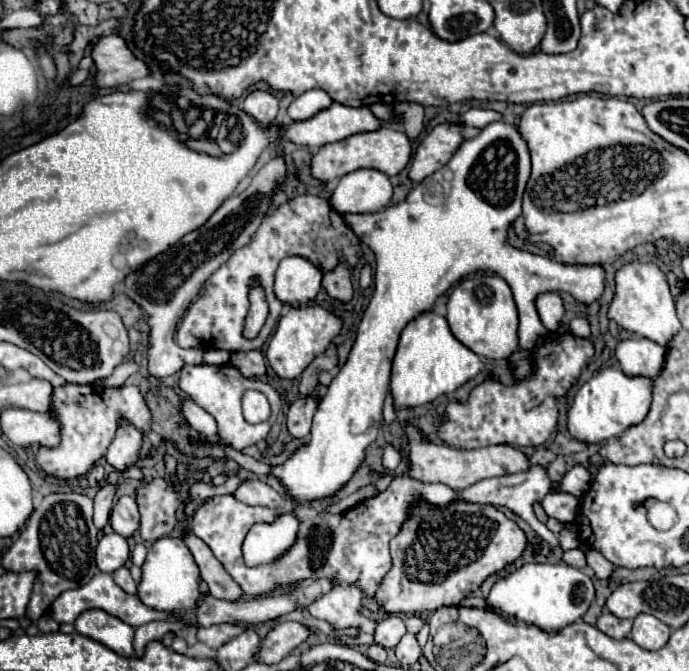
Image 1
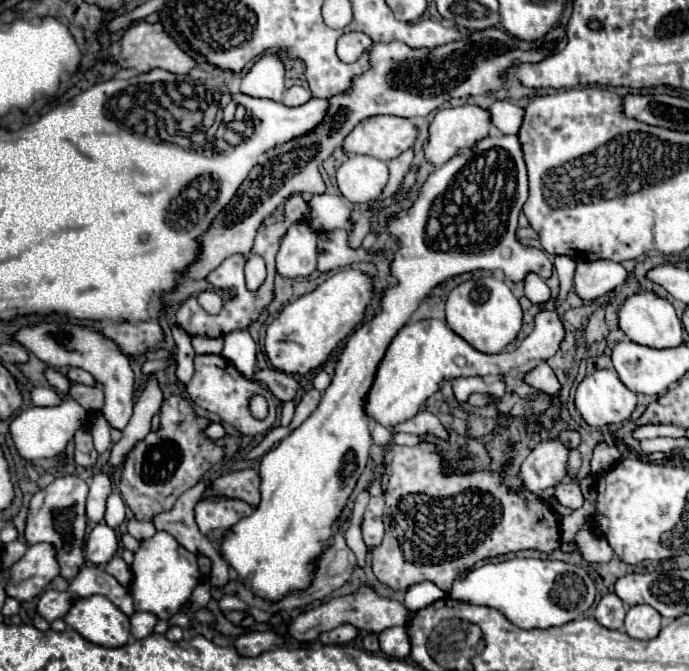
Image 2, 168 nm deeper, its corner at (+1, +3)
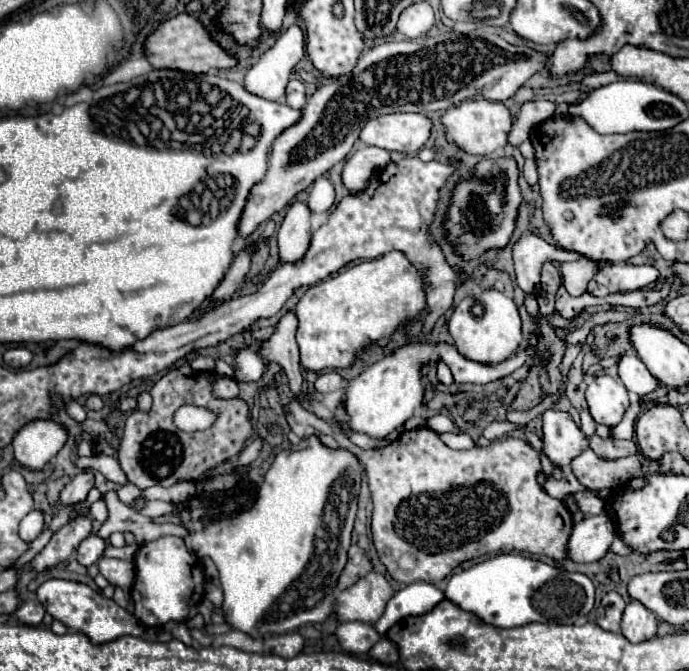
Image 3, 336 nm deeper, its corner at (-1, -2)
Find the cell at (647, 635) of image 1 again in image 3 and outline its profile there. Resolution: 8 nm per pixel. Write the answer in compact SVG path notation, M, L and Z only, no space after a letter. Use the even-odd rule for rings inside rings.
M633 600L627 604L623 612L623 622L621 622L621 634L629 642L645 642L651 640L657 634L657 616L645 608L641 602Z

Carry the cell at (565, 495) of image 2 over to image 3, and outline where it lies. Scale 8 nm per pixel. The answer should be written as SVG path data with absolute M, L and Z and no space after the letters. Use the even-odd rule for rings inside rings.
M575 492L573 498L575 498L575 504L579 506L579 510L585 512L587 516L595 516L595 514L601 514L607 510L605 500L595 498L591 492Z

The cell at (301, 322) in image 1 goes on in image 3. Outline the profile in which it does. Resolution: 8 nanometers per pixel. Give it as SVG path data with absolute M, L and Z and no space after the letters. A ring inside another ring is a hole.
M389 252L377 260L353 264L339 276L311 286L297 302L299 318L297 344L301 366L313 372L347 368L355 352L369 344L385 346L393 330L405 320L419 314L425 306L425 292L417 270L401 252Z

